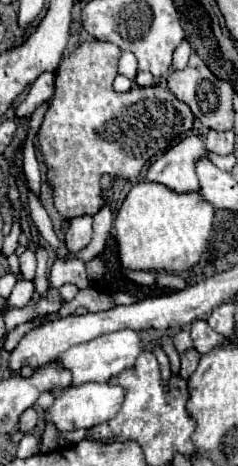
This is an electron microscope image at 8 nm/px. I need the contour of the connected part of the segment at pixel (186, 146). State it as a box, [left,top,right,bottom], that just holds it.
[147,137,207,193]

